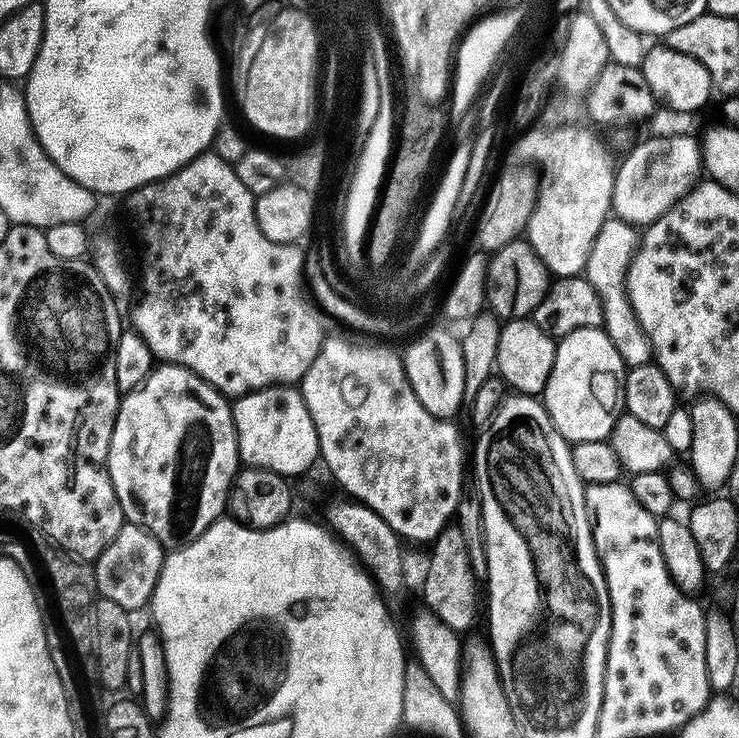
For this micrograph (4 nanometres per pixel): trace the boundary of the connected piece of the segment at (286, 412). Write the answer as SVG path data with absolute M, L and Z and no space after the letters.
M269 386L266 388L258 388L250 392L244 393L235 401L232 409L232 418L236 422L236 441L240 447L240 458L245 465L254 468L265 468L266 470L274 470L280 476L287 476L289 478L295 478L296 475L307 473L308 468L311 466L311 462L320 454L320 443L318 442L318 434L316 433L316 427L314 422L310 418L308 408L304 404L304 398L300 395L299 391L292 386Z

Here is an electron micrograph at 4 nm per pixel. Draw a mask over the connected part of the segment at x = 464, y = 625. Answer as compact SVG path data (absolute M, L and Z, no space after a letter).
M459 527L445 528L430 548L430 570L422 593L422 599L428 603L427 611L453 632L464 634L476 616L476 583L478 577L472 572L471 559Z

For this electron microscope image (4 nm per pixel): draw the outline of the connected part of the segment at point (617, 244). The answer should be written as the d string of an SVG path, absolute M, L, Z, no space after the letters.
M619 218L604 220L598 230L598 238L594 238L594 246L588 255L588 264L583 270L590 286L598 290L598 298L602 298L603 330L610 338L610 342L614 342L614 350L618 350L628 368L642 366L653 359L652 346L638 322L636 311L628 297L628 268L632 265L641 239L637 225L628 224Z

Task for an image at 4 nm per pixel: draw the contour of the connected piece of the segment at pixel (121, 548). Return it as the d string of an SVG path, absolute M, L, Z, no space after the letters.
M126 522L103 556L94 561L97 593L103 599L118 602L118 606L129 610L142 607L161 583L165 555L165 545L154 538L154 534L150 534L139 524Z

